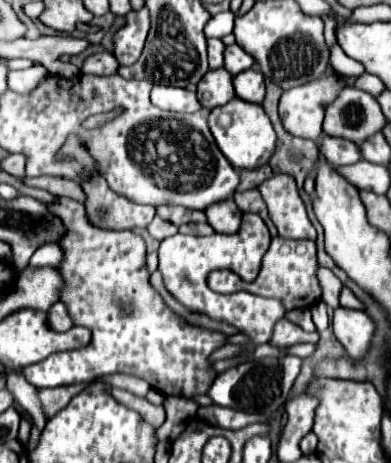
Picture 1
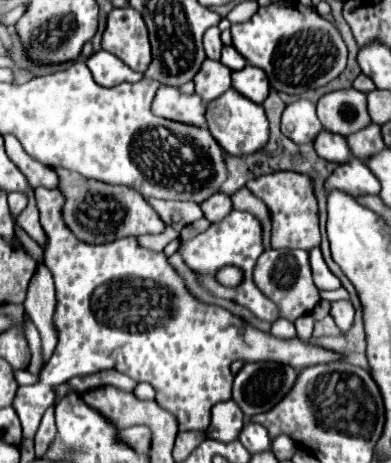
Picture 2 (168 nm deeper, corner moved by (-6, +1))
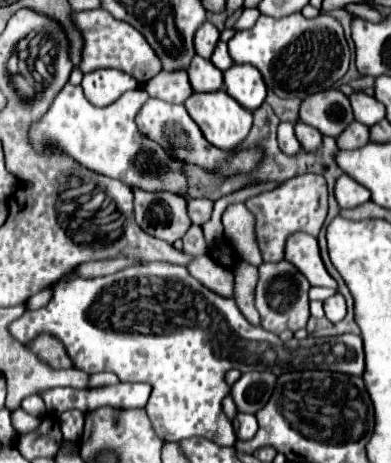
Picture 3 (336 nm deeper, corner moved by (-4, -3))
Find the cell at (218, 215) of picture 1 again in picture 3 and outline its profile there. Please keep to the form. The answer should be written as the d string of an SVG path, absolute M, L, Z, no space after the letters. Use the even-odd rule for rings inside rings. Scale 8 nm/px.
M190 198L188 200L188 212L190 212L190 220L194 224L208 222L212 216L212 208L214 208L214 202L208 198Z

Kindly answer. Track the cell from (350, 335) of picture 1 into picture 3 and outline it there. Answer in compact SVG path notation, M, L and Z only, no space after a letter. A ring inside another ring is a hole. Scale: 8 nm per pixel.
M336 294L336 296L328 298L328 300L324 302L324 310L326 310L326 318L328 318L332 324L340 322L340 320L346 316L346 302L344 302L342 294Z

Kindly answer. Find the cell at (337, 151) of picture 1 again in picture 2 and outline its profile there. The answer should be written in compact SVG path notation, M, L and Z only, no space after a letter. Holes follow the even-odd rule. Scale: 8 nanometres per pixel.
M322 130L320 136L316 136L314 148L316 148L320 158L330 160L330 162L344 164L350 158L350 150L348 150L346 138L340 136L340 134L332 134L328 130Z

